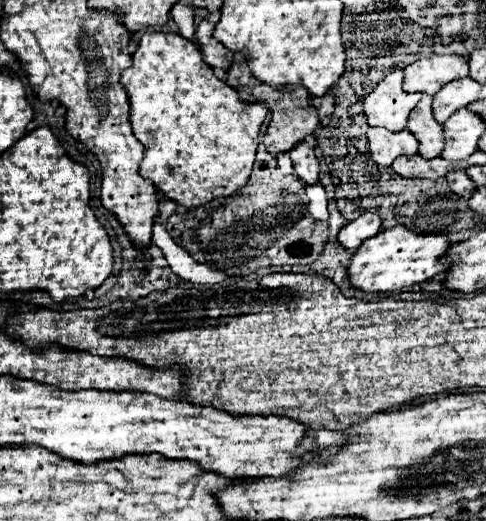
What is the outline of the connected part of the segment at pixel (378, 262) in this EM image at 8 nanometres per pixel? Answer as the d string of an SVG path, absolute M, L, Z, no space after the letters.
M404 225L380 231L378 235L366 239L352 255L348 269L348 281L352 287L364 293L396 293L414 283L428 281L438 273L444 273L446 259L444 253L450 247L446 235L418 235Z

